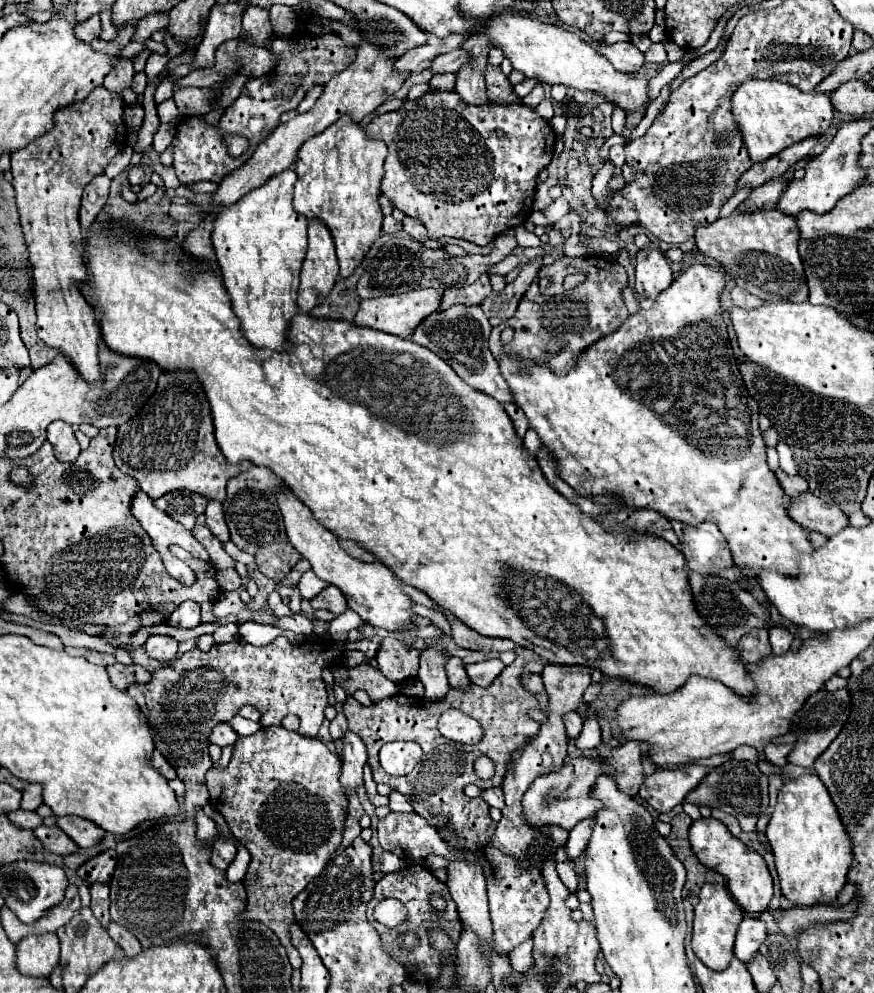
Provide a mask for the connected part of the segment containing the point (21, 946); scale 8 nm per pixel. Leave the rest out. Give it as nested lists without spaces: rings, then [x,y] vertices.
[[[56,933],[28,935],[16,945],[18,971],[24,975],[50,975],[60,961],[60,939]]]

